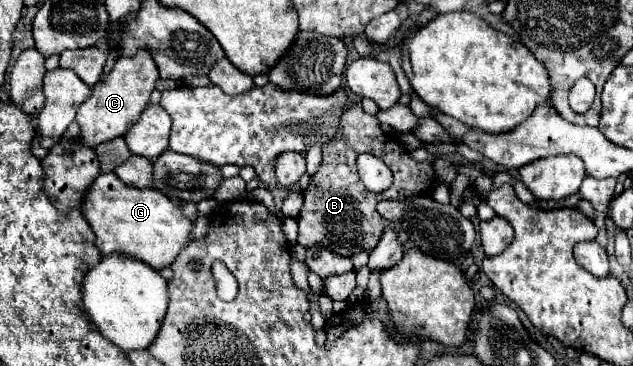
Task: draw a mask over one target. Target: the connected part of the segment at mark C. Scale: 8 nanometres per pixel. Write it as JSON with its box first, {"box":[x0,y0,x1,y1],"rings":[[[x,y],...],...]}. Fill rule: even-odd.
{"box":[76,51,158,149],"rings":[[[140,51],[140,55],[134,57],[120,57],[114,69],[108,73],[106,81],[100,81],[92,89],[92,99],[88,99],[88,103],[84,103],[76,115],[76,123],[80,125],[78,143],[94,149],[100,143],[124,137],[136,123],[144,107],[150,103],[150,93],[154,91],[156,81],[158,81],[156,63],[152,63],[148,51]]]}

